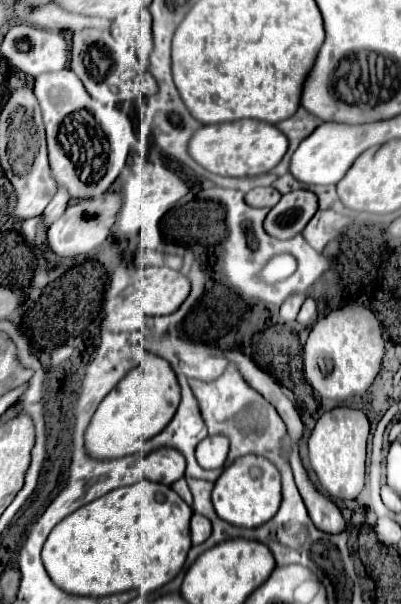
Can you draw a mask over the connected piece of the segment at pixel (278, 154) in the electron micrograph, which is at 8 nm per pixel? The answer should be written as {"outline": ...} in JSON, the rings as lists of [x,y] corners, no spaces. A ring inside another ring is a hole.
{"outline":[[[236,120],[202,126],[190,140],[190,156],[206,170],[220,176],[258,176],[270,172],[286,154],[286,136],[272,124],[260,120]]]}

